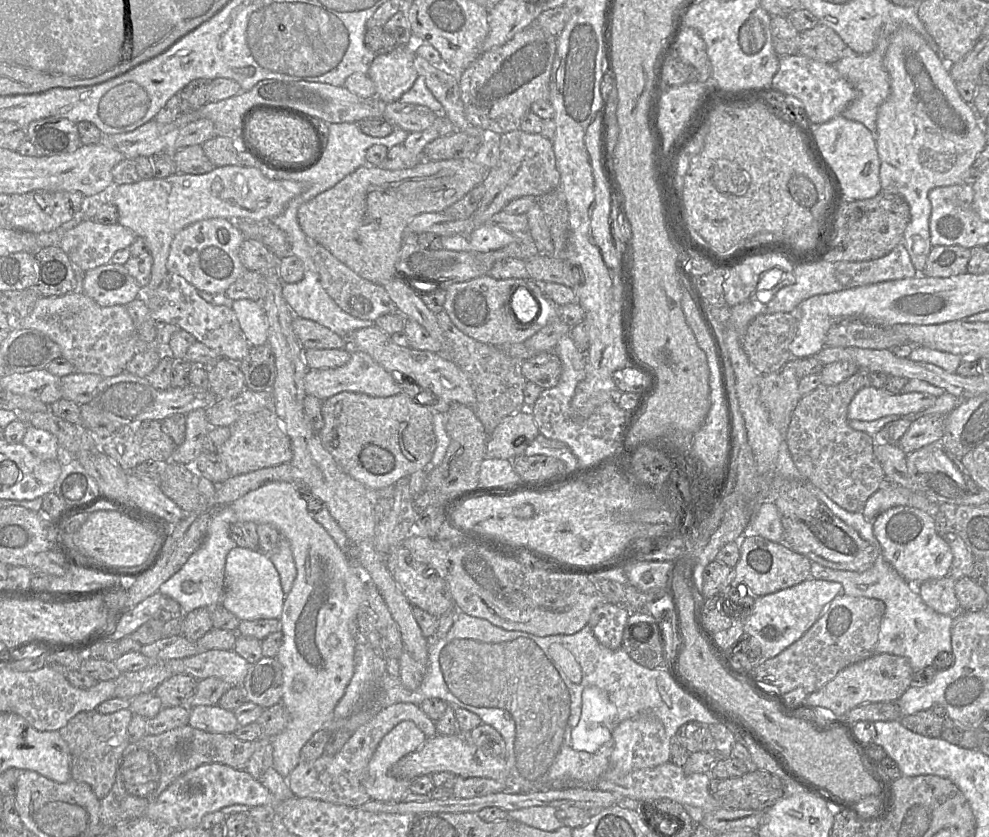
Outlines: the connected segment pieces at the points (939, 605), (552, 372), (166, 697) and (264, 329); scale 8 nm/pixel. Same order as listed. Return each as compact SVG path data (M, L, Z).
M949 576L915 586L924 603L935 612L954 616L962 612L955 593L956 581Z
M554 351L539 352L522 362L521 371L527 381L542 389L555 387L560 379L562 363Z
M174 674L158 685L156 696L161 700L162 707L188 706L196 692L198 680L187 674Z
M238 299L233 301L231 309L251 346L267 344L268 323L261 302Z

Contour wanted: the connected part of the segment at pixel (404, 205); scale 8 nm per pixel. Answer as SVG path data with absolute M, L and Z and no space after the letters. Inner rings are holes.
M473 157L447 160L425 159L413 168L399 170L386 170L365 164L333 187L302 203L297 212L298 223L309 238L328 249L359 276L383 286L395 278L395 263L409 221L421 213L443 212L473 187L481 184L489 171L487 167L476 163Z

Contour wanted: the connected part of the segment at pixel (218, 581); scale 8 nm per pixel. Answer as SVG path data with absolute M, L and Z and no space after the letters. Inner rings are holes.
M231 505L214 510L204 543L173 576L160 586L158 592L178 602L183 616L197 608L212 608L221 603L226 557L228 552L237 546L229 534L230 526L234 522L236 522L236 516Z

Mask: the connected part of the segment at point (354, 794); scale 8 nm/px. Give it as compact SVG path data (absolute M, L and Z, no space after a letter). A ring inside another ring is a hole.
M413 703L381 705L376 714L364 725L355 730L342 749L335 755L322 755L312 762L302 762L293 769L287 778L288 787L294 796L311 798L337 805L360 807L371 800L364 786L364 778L369 762L383 737L402 721L411 721L426 735L437 733L435 722Z

